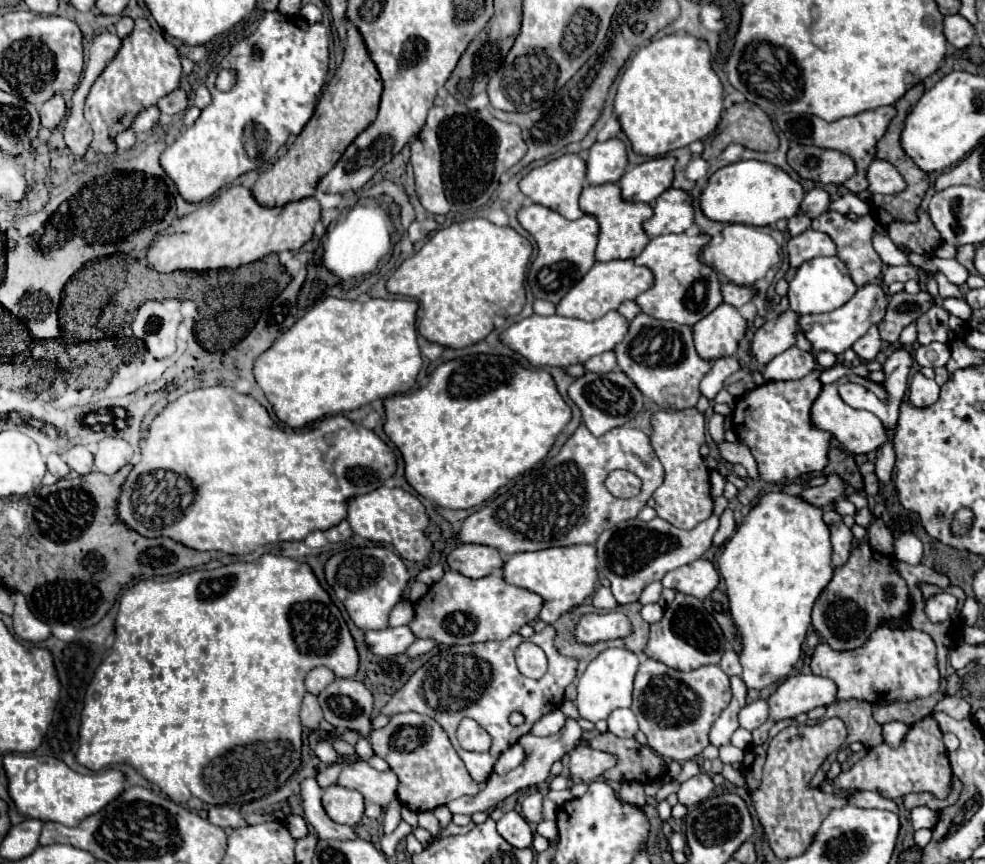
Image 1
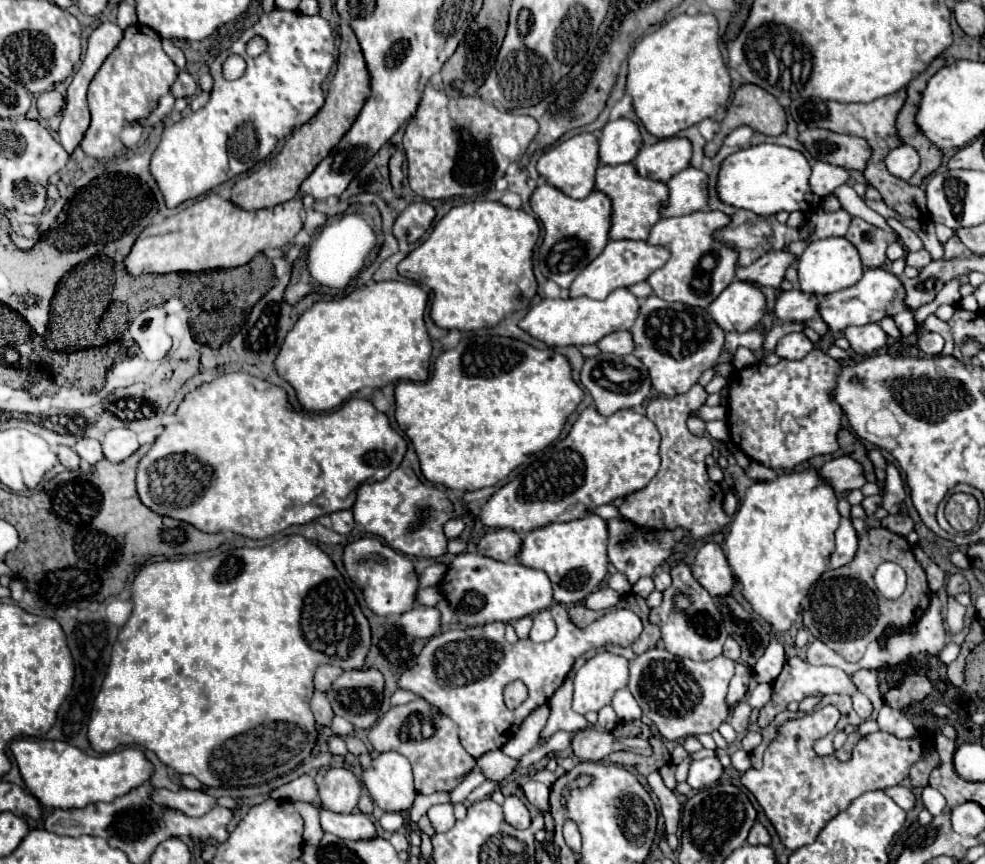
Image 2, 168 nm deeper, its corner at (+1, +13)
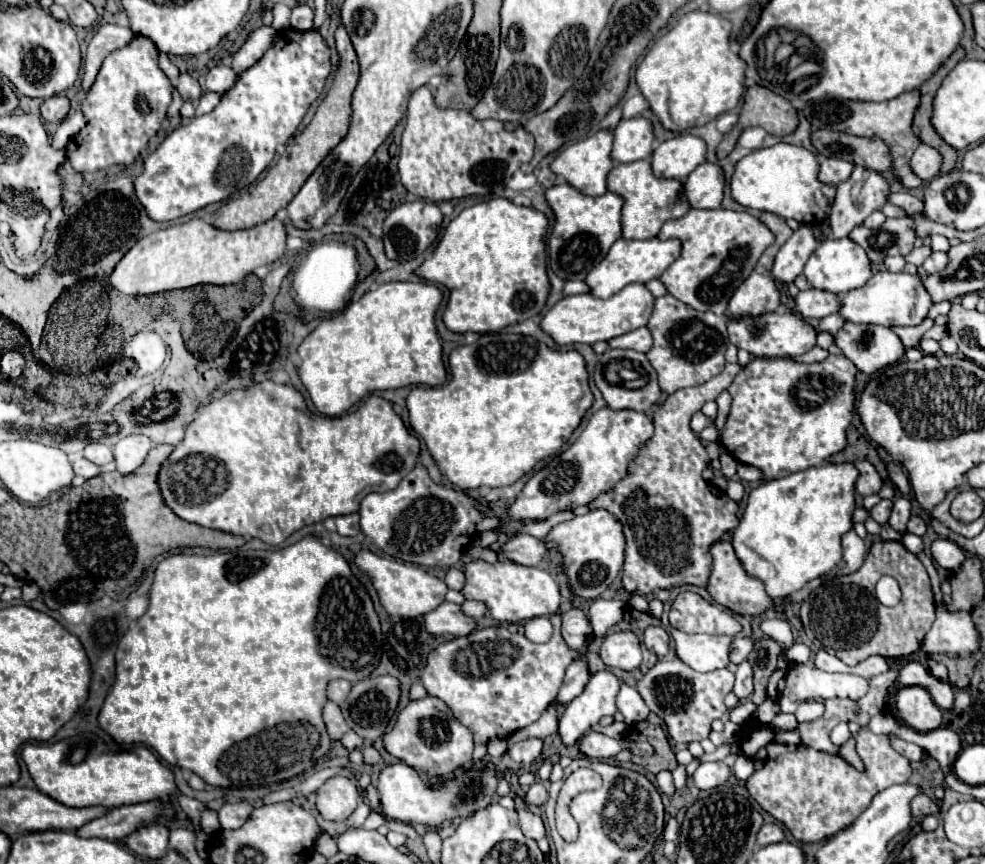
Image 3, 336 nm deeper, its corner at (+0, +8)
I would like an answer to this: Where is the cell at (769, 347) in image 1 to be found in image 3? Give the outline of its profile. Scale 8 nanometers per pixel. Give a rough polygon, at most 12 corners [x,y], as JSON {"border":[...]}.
{"border":[[806,289],[796,295],[804,319],[822,319],[838,311],[834,293]]}

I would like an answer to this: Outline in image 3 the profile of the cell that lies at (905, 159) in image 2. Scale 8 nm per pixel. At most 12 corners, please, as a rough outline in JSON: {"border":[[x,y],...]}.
{"border":[[920,145],[910,159],[912,171],[930,181],[938,175],[942,157]]}

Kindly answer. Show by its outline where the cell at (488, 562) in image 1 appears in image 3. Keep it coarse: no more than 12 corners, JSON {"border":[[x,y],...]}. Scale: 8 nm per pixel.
{"border":[[518,533],[500,555],[518,565],[542,565],[544,541]]}

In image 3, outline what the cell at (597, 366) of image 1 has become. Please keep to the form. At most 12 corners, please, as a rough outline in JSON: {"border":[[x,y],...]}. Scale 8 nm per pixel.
{"border":[[646,327],[608,341],[612,349],[646,353],[652,337]]}

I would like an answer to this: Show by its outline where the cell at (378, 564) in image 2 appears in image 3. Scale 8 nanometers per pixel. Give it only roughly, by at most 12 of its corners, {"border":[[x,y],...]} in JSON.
{"border":[[368,549],[356,567],[392,617],[420,617],[448,591],[414,563]]}

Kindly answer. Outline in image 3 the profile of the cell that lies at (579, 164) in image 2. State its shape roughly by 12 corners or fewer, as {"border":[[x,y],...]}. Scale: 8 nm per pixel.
{"border":[[598,131],[552,161],[584,195],[604,195],[612,133]]}

